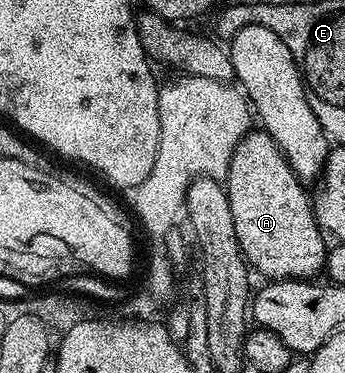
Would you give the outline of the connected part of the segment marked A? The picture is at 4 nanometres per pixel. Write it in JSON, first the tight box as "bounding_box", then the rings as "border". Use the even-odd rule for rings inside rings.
{"bounding_box":[223,128,327,280],"border":[[[260,128],[250,129],[247,135],[239,140],[238,147],[235,148],[234,155],[231,156],[229,173],[225,175],[223,179],[223,187],[225,193],[228,194],[230,202],[231,216],[234,217],[235,234],[238,236],[238,242],[241,245],[241,250],[245,256],[246,262],[252,267],[254,271],[256,269],[262,274],[262,279],[265,280],[313,280],[320,275],[325,269],[325,255],[327,253],[326,235],[323,233],[320,226],[317,225],[317,218],[313,215],[313,203],[310,195],[305,195],[306,187],[295,176],[295,172],[291,168],[291,164],[287,164],[287,160],[283,156],[283,152],[275,144],[275,140],[269,134],[266,134],[264,130]]]}

